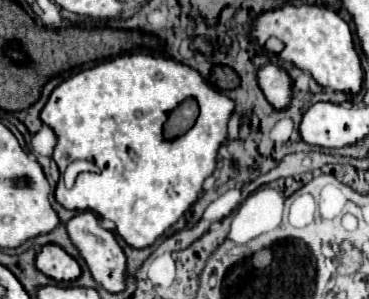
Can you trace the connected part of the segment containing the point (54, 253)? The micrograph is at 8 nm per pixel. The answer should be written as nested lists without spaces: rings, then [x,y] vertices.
[[[45,245],[41,249],[37,269],[55,281],[77,281],[81,277],[79,263],[57,245]]]

